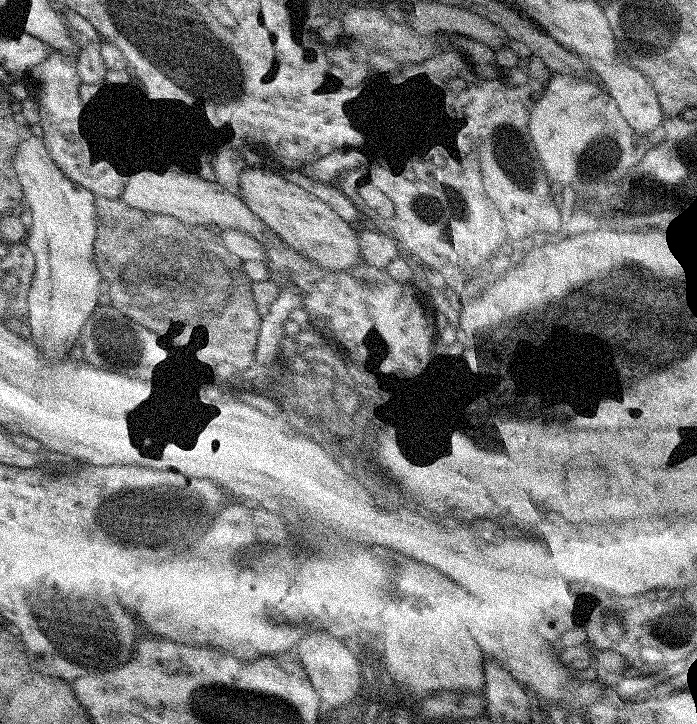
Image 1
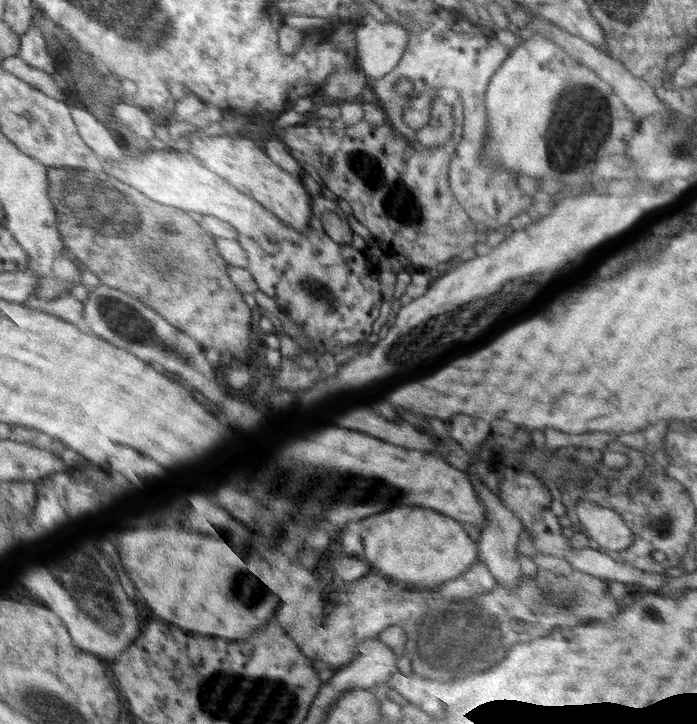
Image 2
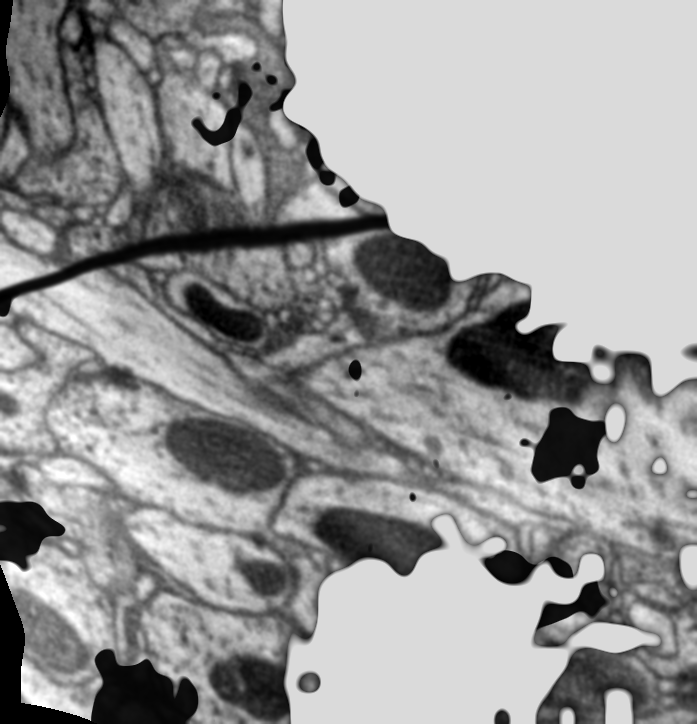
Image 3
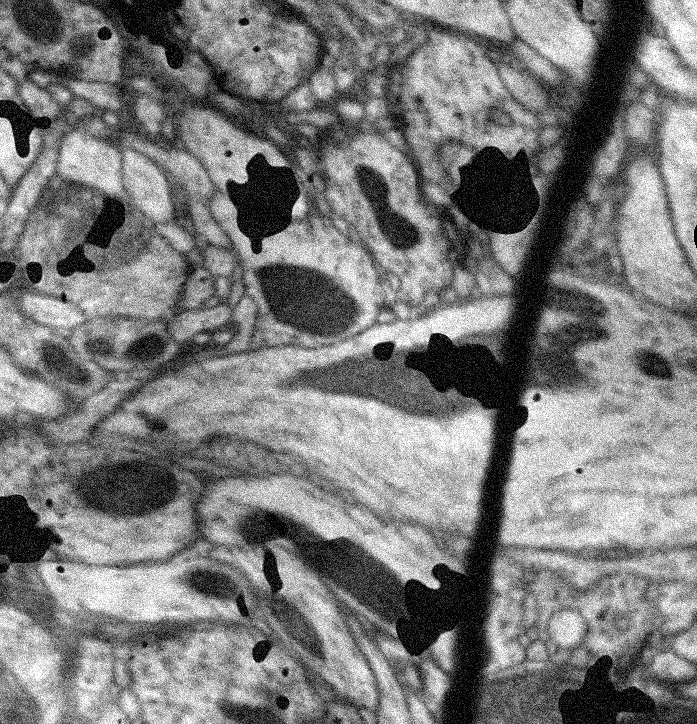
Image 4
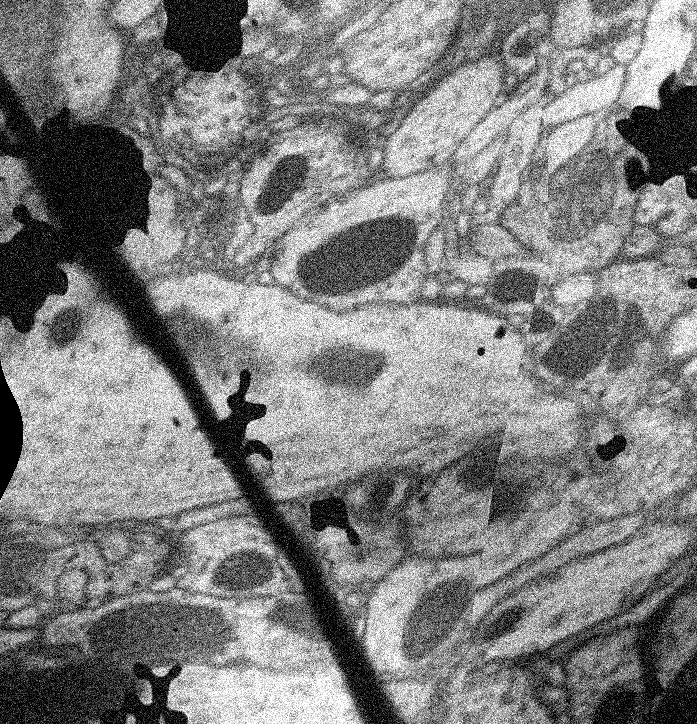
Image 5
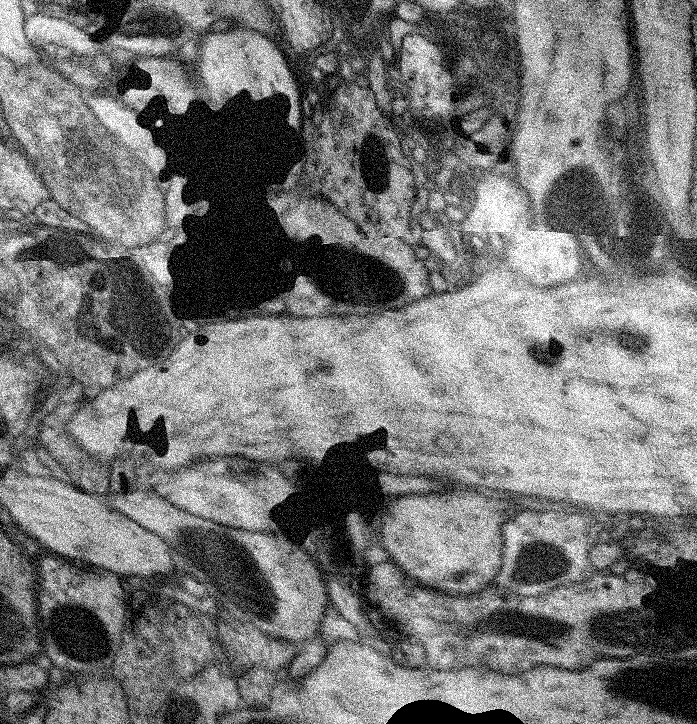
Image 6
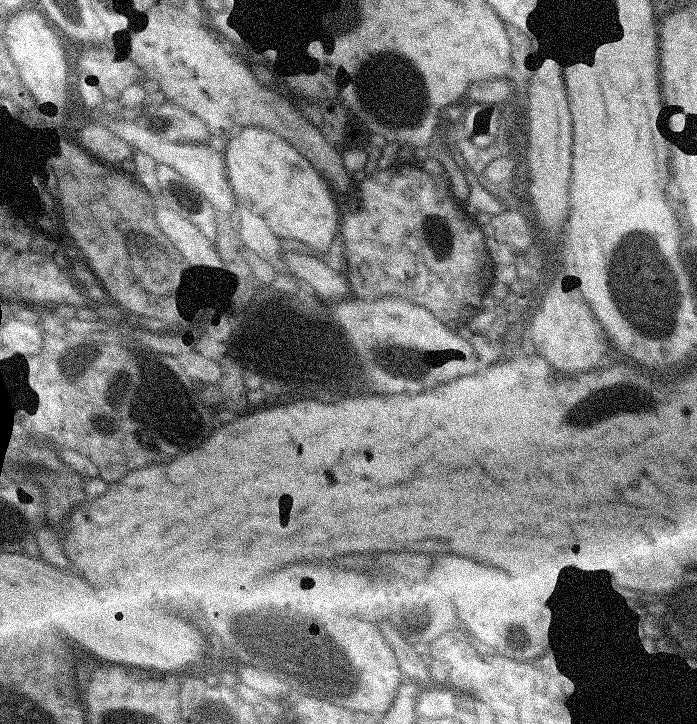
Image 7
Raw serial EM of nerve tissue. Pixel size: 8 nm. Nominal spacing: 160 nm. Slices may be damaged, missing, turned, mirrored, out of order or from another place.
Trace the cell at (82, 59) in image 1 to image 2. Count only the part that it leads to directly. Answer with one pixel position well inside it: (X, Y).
(21, 8)

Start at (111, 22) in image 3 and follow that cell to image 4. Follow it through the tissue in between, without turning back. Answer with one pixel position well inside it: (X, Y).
(39, 102)

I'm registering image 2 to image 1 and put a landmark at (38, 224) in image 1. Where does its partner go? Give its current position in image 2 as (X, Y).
(5, 202)

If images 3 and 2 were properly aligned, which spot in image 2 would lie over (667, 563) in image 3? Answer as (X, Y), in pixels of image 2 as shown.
(592, 447)

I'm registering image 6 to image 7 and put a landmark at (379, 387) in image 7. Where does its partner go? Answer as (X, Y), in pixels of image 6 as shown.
(333, 308)

